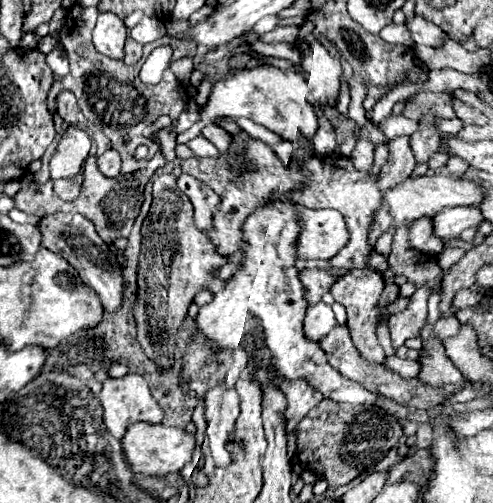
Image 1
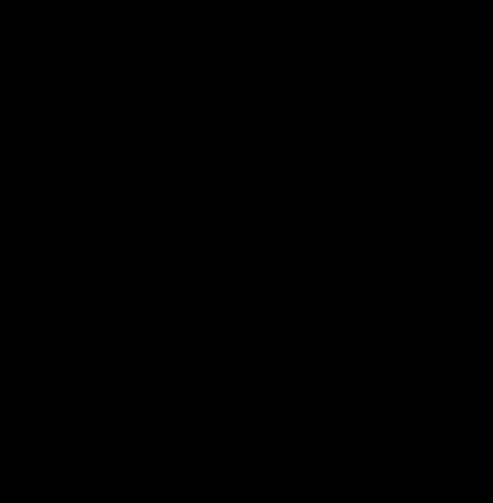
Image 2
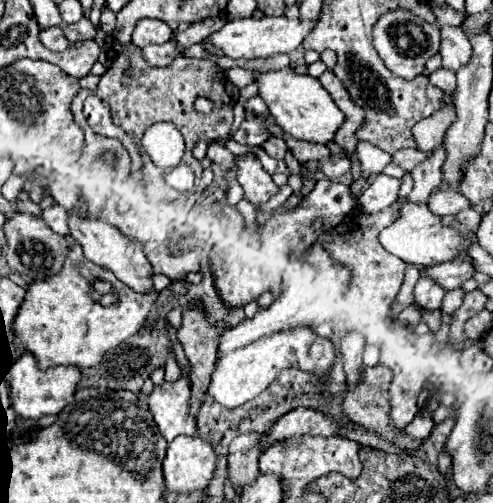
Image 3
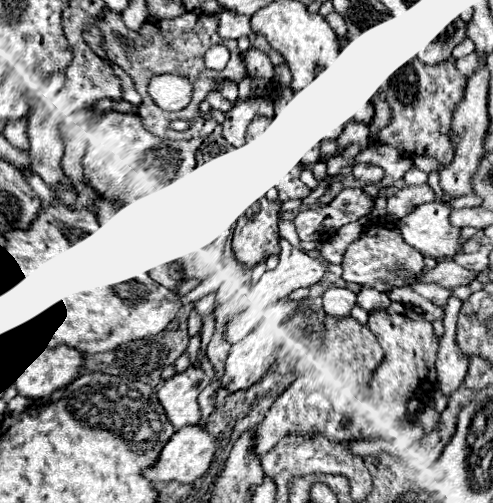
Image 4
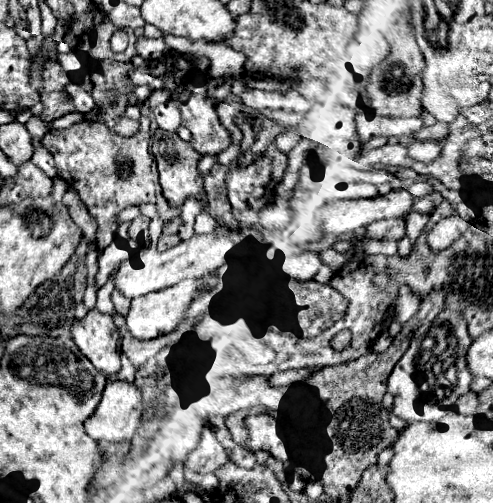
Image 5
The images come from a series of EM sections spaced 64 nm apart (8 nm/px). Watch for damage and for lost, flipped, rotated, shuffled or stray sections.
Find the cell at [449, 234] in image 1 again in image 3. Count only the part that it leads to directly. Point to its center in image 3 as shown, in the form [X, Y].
[452, 275]

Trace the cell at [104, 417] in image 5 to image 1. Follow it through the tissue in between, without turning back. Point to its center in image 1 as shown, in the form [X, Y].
[158, 450]

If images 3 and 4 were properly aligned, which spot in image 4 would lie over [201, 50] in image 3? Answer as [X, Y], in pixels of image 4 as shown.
[218, 6]

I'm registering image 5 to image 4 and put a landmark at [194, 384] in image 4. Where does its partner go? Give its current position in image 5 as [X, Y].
[108, 333]

